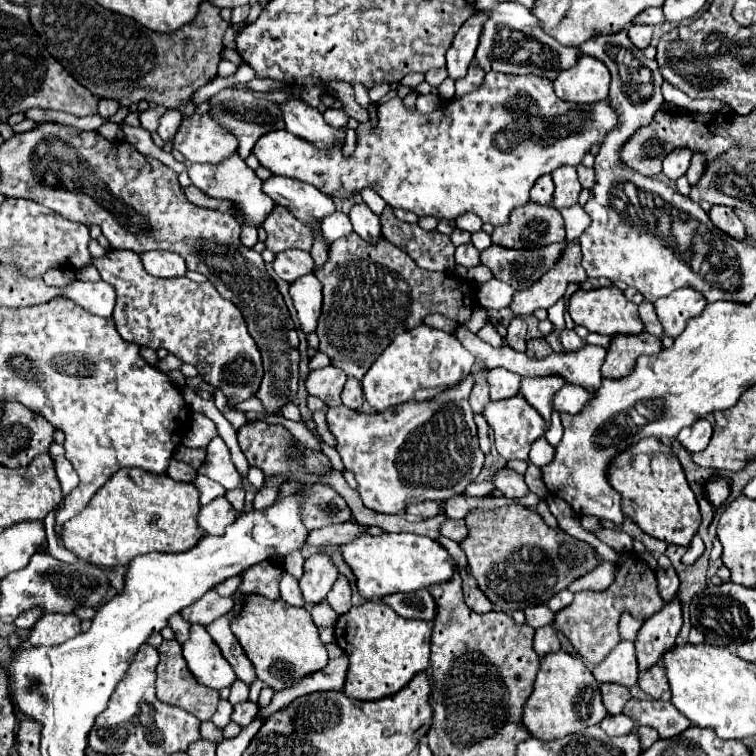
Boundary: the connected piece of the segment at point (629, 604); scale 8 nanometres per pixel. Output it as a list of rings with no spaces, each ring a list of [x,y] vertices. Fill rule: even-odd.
[[[633,551],[623,553],[623,559],[615,567],[617,567],[615,581],[605,591],[599,591],[599,593],[597,591],[579,591],[579,593],[575,593],[573,603],[555,615],[557,629],[573,643],[577,653],[593,665],[601,663],[609,655],[609,651],[621,641],[619,629],[617,629],[619,615],[641,613],[641,619],[645,621],[665,605],[665,601],[661,599],[659,589],[657,589],[655,571],[651,571],[649,565],[643,563],[643,559],[637,553],[633,553]]]

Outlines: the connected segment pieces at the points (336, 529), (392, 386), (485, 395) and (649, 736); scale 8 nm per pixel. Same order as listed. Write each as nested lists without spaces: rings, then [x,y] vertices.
[[[347,521],[347,523],[341,523],[341,525],[329,525],[329,527],[309,531],[305,543],[313,545],[313,547],[343,545],[343,543],[349,543],[349,539],[355,539],[357,535],[361,535],[363,531],[365,531],[363,525]]]
[[[419,325],[397,335],[397,339],[393,339],[393,343],[377,357],[377,363],[369,367],[365,379],[361,379],[365,399],[375,411],[385,411],[387,407],[407,403],[411,399],[425,401],[443,389],[461,383],[471,373],[473,363],[475,357],[455,339],[455,335],[429,325]]]
[[[477,369],[471,375],[475,379],[475,385],[473,385],[473,391],[469,395],[469,403],[471,403],[471,409],[475,413],[483,413],[483,407],[491,401],[489,399],[489,385],[485,383],[485,369]]]
[[[637,727],[637,733],[639,733],[639,737],[641,737],[643,749],[649,749],[649,747],[659,739],[657,731],[653,731],[651,727]]]

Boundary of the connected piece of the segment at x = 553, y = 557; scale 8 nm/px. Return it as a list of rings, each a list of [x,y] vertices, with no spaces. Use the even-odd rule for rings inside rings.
[[[505,505],[499,509],[471,509],[465,515],[465,525],[469,527],[469,535],[459,543],[459,547],[467,555],[467,565],[479,585],[479,589],[487,595],[487,599],[501,611],[527,609],[535,605],[547,603],[555,593],[567,589],[577,577],[595,569],[599,561],[595,559],[595,551],[591,545],[567,535],[561,529],[551,529],[545,525],[539,513],[527,509],[523,505]]]

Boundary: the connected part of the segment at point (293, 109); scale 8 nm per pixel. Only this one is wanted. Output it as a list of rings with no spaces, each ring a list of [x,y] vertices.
[[[289,99],[285,103],[279,103],[279,109],[283,111],[285,129],[289,129],[289,133],[297,137],[311,141],[317,147],[333,147],[333,145],[341,147],[346,129],[356,129],[359,126],[358,121],[350,118],[345,127],[333,129],[323,121],[319,109],[307,105],[303,99]]]

